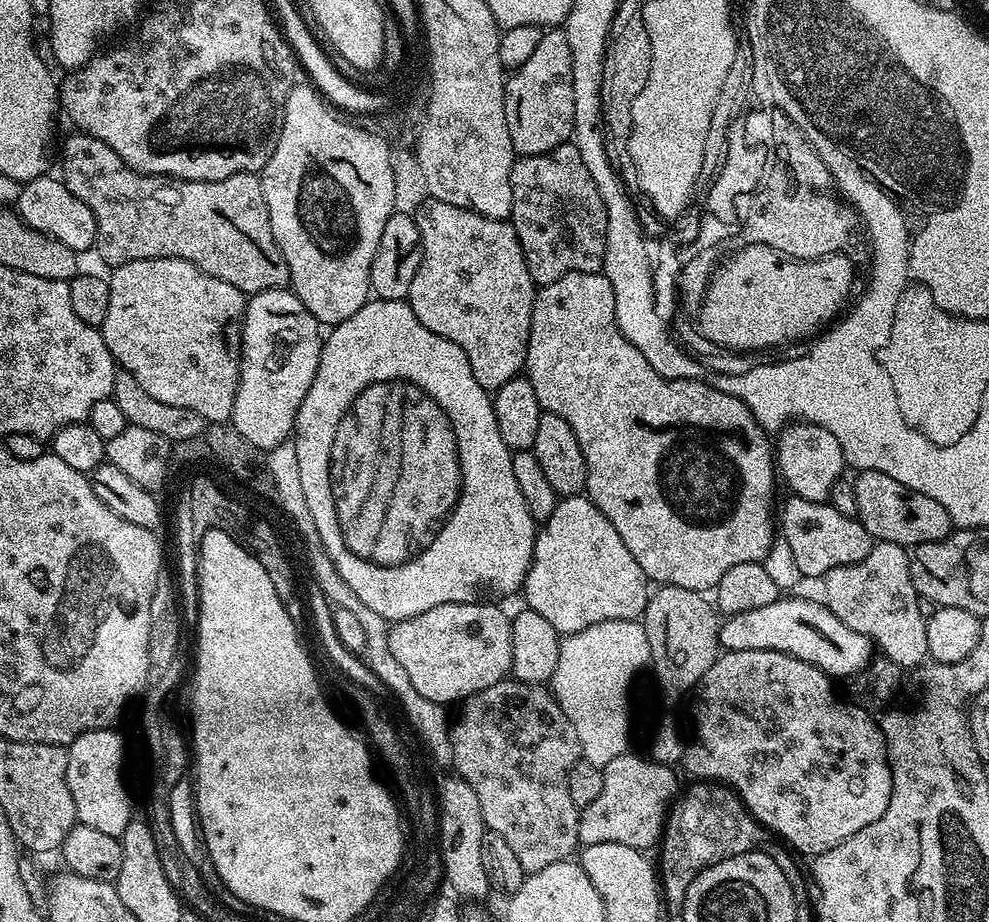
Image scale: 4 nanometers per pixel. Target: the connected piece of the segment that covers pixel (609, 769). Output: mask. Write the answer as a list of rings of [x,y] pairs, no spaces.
[[[632,755],[619,756],[604,765],[602,791],[580,812],[581,845],[618,842],[622,846],[648,850],[661,839],[672,791],[676,788],[676,776],[672,773],[675,771],[647,755]]]

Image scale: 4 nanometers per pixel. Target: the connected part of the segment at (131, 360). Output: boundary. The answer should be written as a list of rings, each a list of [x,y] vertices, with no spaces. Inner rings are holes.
[[[139,260],[119,265],[113,276],[107,277],[110,286],[110,310],[106,310],[106,318],[102,325],[104,341],[110,350],[112,359],[123,371],[134,374],[134,382],[150,394],[150,398],[158,398],[158,402],[166,402],[166,406],[183,406],[186,410],[194,410],[194,414],[202,414],[205,422],[222,424],[232,419],[232,407],[236,397],[236,387],[240,381],[240,329],[244,318],[245,293],[238,291],[230,282],[222,282],[210,274],[200,272],[193,264],[185,260]]]

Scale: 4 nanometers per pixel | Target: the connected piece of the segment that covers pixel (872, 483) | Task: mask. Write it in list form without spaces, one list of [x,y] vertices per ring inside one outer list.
[[[860,470],[855,475],[852,480],[854,499],[858,502],[855,519],[872,535],[873,541],[915,546],[941,540],[953,531],[954,525],[948,511],[934,502],[934,498],[910,490],[902,486],[902,482],[894,482],[890,474],[882,474],[878,470]]]

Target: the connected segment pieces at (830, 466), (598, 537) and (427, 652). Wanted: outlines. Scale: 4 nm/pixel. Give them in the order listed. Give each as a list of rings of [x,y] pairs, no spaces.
[[[797,419],[780,429],[774,444],[774,460],[779,477],[788,483],[788,492],[810,502],[824,502],[832,495],[832,487],[845,475],[846,457],[838,438],[830,434],[821,424],[810,424]]]
[[[581,494],[563,497],[554,514],[539,525],[523,592],[527,607],[542,614],[556,632],[571,634],[598,622],[643,617],[650,581],[634,554],[626,550],[626,542],[618,538],[618,530]]]
[[[443,604],[391,625],[390,654],[406,670],[411,689],[426,699],[463,702],[511,673],[512,621],[492,604]]]

